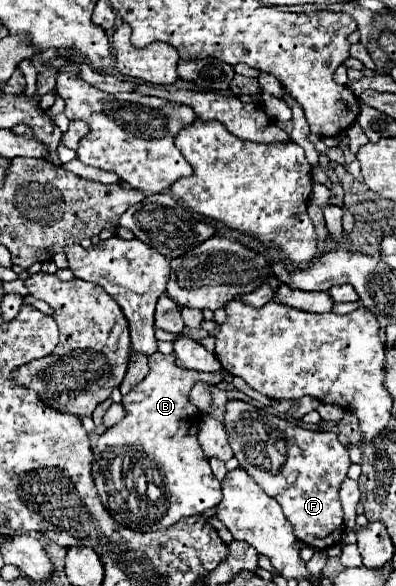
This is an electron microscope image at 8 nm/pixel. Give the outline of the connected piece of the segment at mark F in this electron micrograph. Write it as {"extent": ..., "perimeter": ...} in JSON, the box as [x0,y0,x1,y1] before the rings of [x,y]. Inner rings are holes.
{"extent":[224,401,350,549],"perimeter":[[[228,401],[224,425],[240,467],[248,471],[266,495],[280,503],[296,537],[314,549],[336,545],[344,525],[338,491],[350,467],[348,447],[336,439],[336,433],[298,429],[296,443],[296,427],[290,421],[244,401]]]}

